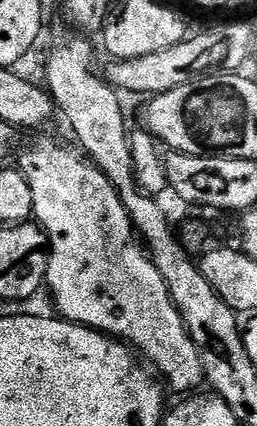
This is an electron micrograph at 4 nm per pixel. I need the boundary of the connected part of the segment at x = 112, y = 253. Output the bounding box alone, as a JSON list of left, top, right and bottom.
[18,140,206,394]

